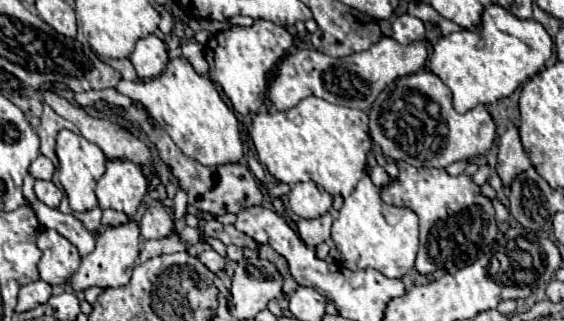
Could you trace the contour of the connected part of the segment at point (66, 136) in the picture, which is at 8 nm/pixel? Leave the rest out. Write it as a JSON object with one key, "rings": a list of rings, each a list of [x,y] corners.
{"rings":[[[61,129],[61,133],[57,135],[55,153],[57,153],[57,159],[59,159],[59,179],[61,179],[61,185],[67,193],[67,197],[69,197],[71,209],[73,211],[93,209],[97,205],[95,185],[97,185],[97,179],[103,175],[105,161],[107,161],[103,151],[97,145],[93,145],[91,141],[87,141],[85,137],[81,137],[81,133]]]}

